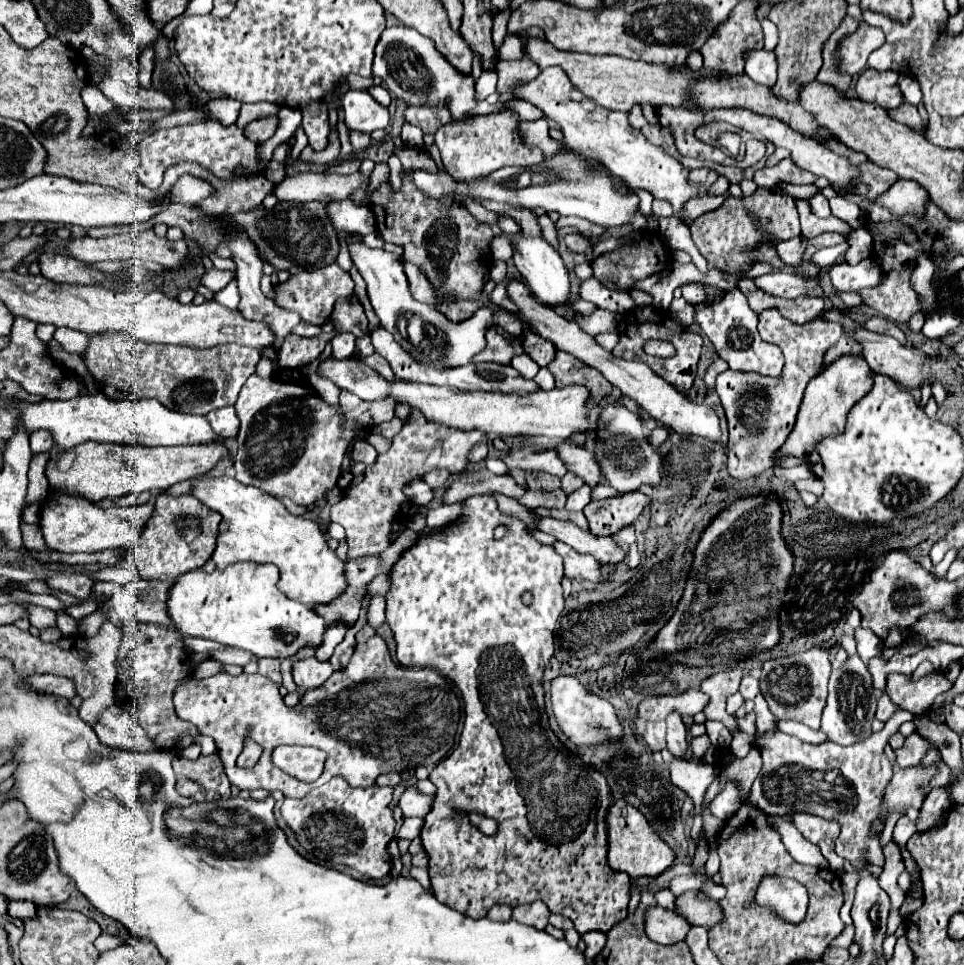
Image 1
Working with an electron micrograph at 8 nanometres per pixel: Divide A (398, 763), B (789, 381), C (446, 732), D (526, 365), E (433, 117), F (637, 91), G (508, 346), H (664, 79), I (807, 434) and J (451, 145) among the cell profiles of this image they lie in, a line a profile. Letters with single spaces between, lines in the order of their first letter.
A C
B
D
E
F H
G
I
J

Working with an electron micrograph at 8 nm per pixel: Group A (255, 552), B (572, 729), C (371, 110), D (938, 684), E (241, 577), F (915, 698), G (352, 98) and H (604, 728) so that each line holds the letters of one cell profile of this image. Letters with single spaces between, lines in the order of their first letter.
A
B H
C G
D F
E

